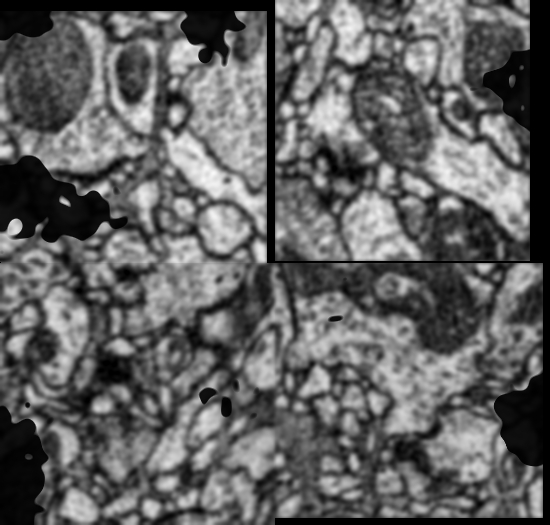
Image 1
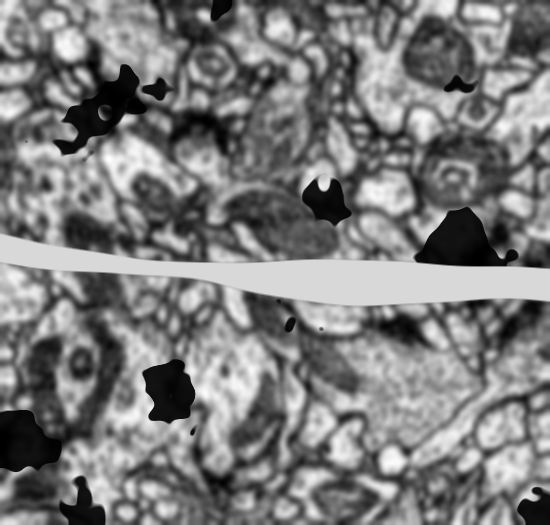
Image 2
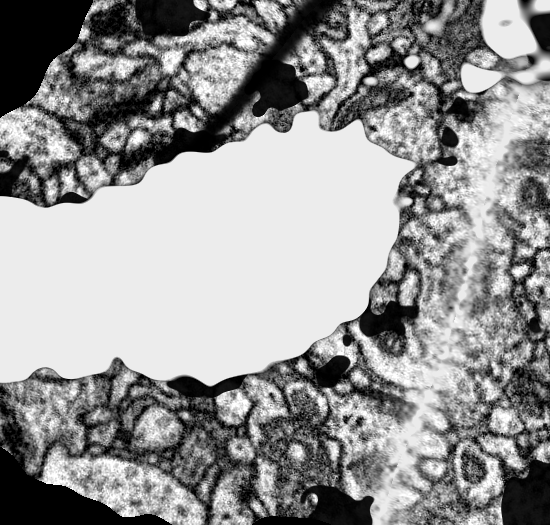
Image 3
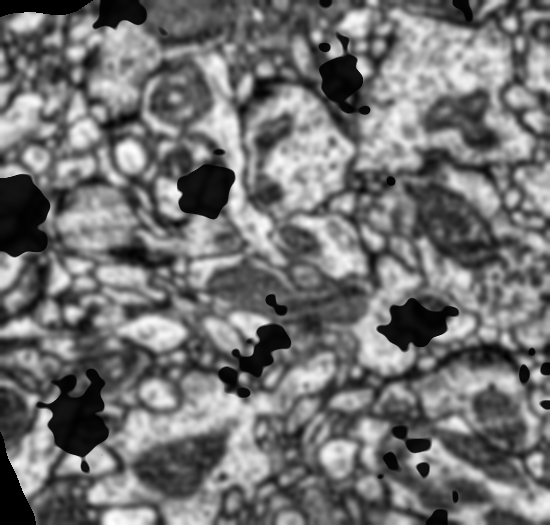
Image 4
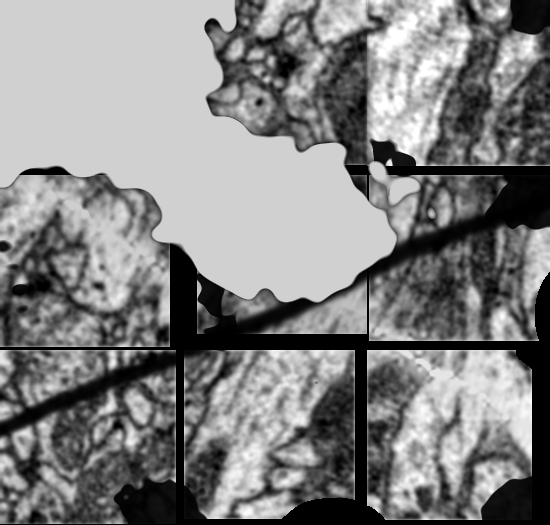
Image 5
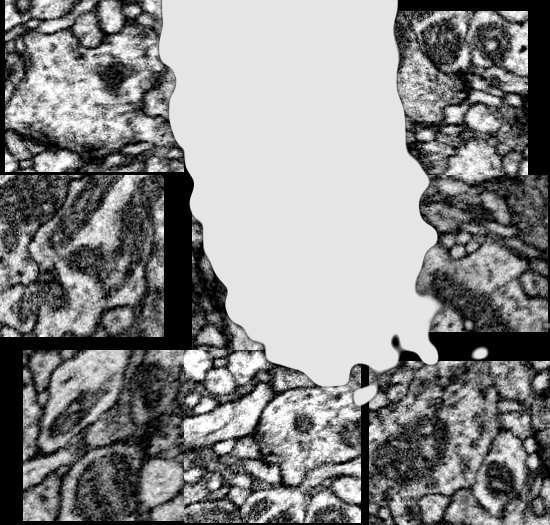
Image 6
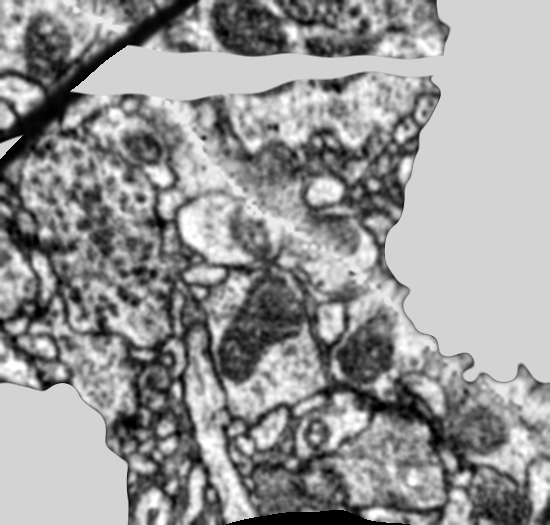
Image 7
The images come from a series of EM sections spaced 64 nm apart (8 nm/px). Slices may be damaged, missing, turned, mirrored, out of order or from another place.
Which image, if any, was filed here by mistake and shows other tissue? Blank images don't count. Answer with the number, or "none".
5

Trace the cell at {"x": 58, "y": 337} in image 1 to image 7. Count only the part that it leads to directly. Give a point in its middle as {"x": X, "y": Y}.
{"x": 142, "y": 146}

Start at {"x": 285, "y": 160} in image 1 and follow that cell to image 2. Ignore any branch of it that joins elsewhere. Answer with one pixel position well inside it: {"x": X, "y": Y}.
{"x": 470, "y": 332}

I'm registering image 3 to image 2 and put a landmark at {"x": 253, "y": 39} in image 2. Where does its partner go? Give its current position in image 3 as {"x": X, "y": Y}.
{"x": 260, "y": 404}

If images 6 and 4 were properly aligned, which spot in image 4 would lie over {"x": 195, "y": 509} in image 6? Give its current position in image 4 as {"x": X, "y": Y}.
{"x": 223, "y": 2}

